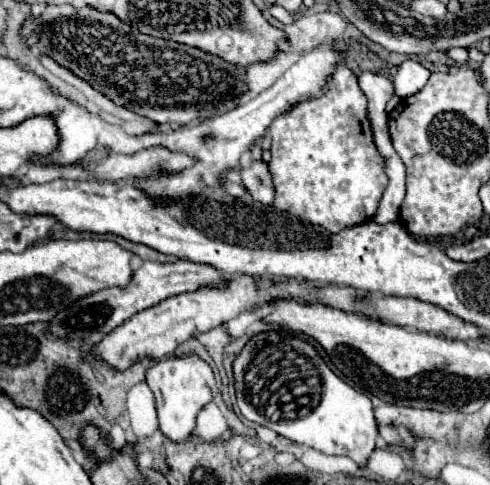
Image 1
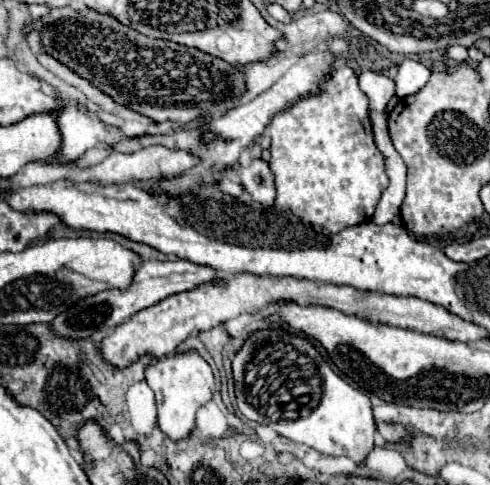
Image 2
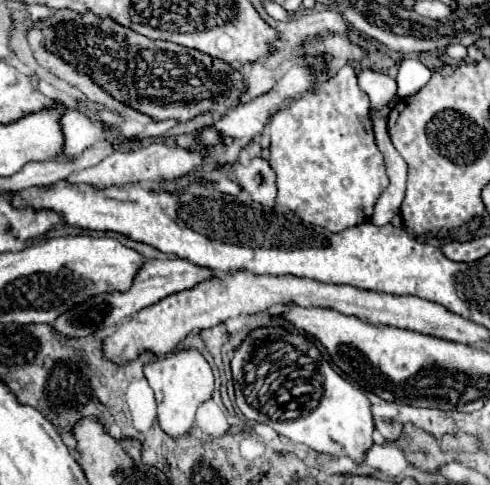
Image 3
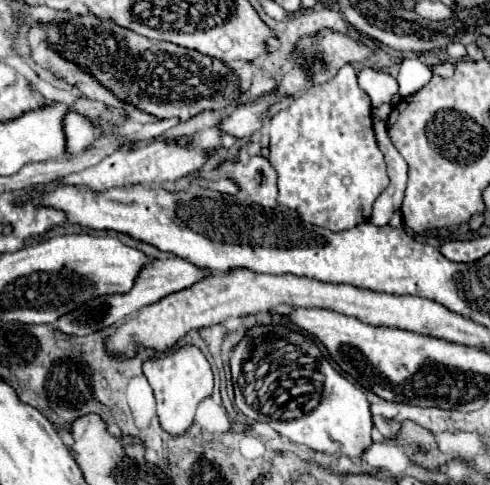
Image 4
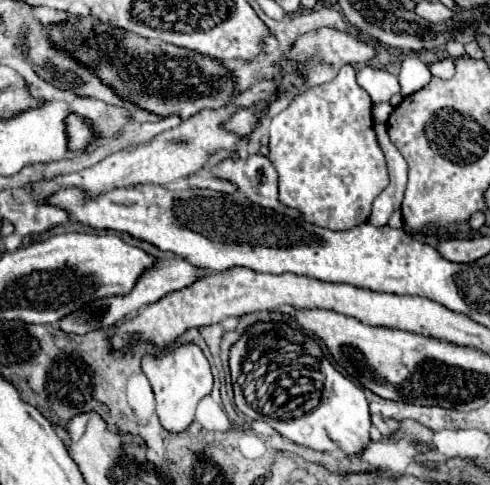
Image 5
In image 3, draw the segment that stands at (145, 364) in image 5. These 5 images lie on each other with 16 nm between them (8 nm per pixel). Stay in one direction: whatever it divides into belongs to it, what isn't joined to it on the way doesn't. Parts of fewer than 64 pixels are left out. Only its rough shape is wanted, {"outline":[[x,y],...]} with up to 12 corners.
{"outline":[[198,348],[144,364],[160,428],[174,438],[214,392]]}

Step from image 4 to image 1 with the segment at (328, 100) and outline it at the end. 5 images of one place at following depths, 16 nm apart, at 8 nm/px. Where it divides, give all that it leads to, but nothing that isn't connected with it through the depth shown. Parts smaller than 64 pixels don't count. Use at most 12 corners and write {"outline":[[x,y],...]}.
{"outline":[[356,74],[270,124],[274,208],[330,232],[388,186]]}

